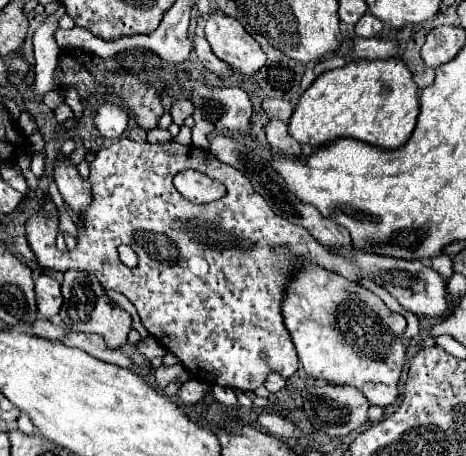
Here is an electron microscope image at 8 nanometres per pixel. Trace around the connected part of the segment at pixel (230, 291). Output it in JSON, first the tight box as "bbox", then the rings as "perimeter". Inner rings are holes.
{"bbox":[26,137,448,391],"perimeter":[[[126,137],[122,139],[114,139],[108,147],[102,147],[98,153],[96,153],[96,159],[92,161],[90,165],[90,177],[88,177],[90,185],[92,185],[92,203],[86,207],[84,215],[80,217],[80,229],[78,229],[78,239],[76,239],[76,247],[74,249],[66,249],[66,251],[58,251],[56,247],[56,235],[58,235],[58,223],[60,223],[60,215],[58,215],[58,207],[54,205],[54,201],[50,197],[46,197],[46,203],[40,207],[40,211],[36,215],[32,215],[28,221],[26,221],[26,237],[28,237],[28,243],[32,247],[32,251],[36,253],[36,259],[40,263],[40,267],[48,269],[48,271],[68,271],[68,269],[74,269],[74,271],[86,271],[86,273],[94,273],[100,281],[100,285],[108,291],[108,289],[114,289],[118,293],[122,293],[126,299],[130,299],[130,303],[136,307],[138,311],[138,317],[140,317],[140,323],[144,325],[144,329],[154,337],[158,339],[164,349],[168,349],[170,353],[174,353],[182,365],[188,369],[190,377],[194,379],[200,379],[208,385],[224,385],[224,387],[238,387],[242,391],[254,391],[258,389],[268,373],[280,373],[284,379],[292,377],[298,369],[298,357],[296,357],[296,349],[292,345],[292,339],[290,339],[290,333],[284,325],[284,317],[282,317],[282,301],[284,301],[284,291],[288,287],[288,281],[292,279],[292,275],[296,275],[296,271],[300,269],[300,265],[304,261],[314,261],[316,265],[320,265],[322,269],[328,269],[328,271],[334,271],[342,277],[346,277],[348,281],[352,283],[360,283],[360,279],[370,279],[374,281],[376,285],[384,287],[392,297],[396,297],[396,301],[410,313],[414,315],[424,315],[424,317],[444,317],[448,315],[448,303],[446,303],[446,281],[428,265],[424,265],[422,261],[406,261],[406,259],[396,259],[396,257],[384,257],[384,255],[374,255],[374,253],[366,253],[366,251],[360,251],[360,249],[354,249],[354,255],[350,259],[346,259],[344,255],[338,255],[334,249],[328,249],[324,247],[322,243],[318,243],[302,225],[292,225],[290,221],[284,221],[280,215],[272,213],[270,205],[264,201],[264,197],[260,197],[260,193],[256,193],[252,189],[252,185],[248,185],[248,179],[244,177],[244,173],[240,173],[238,169],[232,169],[228,165],[224,165],[222,161],[216,161],[216,157],[212,157],[212,153],[196,147],[196,145],[180,145],[176,141],[168,141],[168,143],[136,143],[136,141],[130,141]],[[184,169],[196,169],[204,175],[208,175],[210,179],[216,179],[220,183],[226,185],[228,193],[220,199],[220,201],[212,201],[212,203],[204,203],[204,205],[194,205],[190,201],[186,201],[178,191],[176,187],[172,185],[172,179],[178,171],[184,171]],[[118,245],[130,245],[134,249],[134,253],[138,255],[138,267],[134,269],[128,269],[120,257],[118,257]]]}

